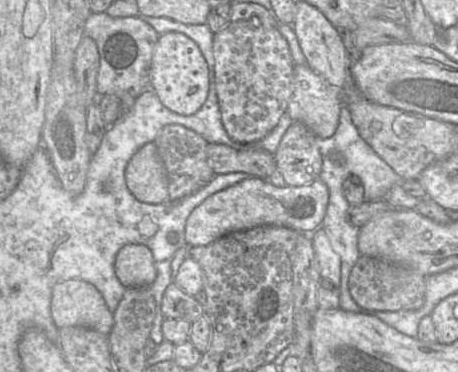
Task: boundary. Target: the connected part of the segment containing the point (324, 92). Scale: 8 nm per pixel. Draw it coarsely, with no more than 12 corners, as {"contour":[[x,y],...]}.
{"contour":[[293,66],[286,109],[319,138],[337,129],[342,89]]}

